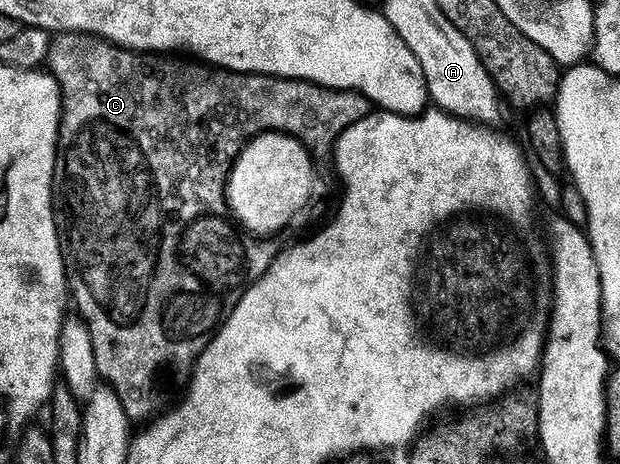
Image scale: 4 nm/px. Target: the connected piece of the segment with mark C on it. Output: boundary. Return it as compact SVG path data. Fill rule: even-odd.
M60 32L49 41L46 70L58 84L62 99L60 135L56 138L56 171L52 177L52 215L56 221L56 233L61 237L60 251L64 257L68 292L71 301L76 301L75 313L88 326L97 375L117 394L128 419L144 424L169 409L175 390L183 391L187 387L200 353L216 337L220 323L278 256L278 249L272 240L249 236L228 214L221 216L220 178L227 178L240 151L260 133L289 134L307 148L313 159L319 160L327 154L329 157L335 151L342 132L346 132L350 124L358 124L358 120L373 113L374 106L365 94L354 90L331 90L329 86L317 86L304 78L289 80L271 72L247 74L244 70L225 70L223 66L185 60L180 56L165 56L160 52L137 52L83 32ZM210 270L220 270L220 276L204 276Z

